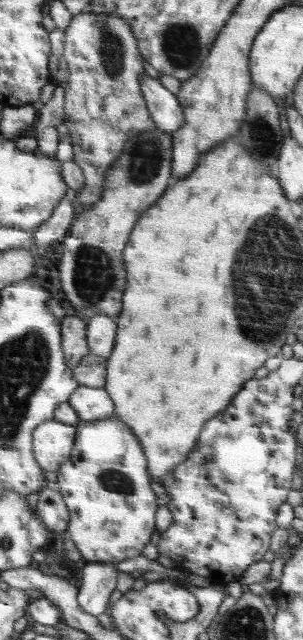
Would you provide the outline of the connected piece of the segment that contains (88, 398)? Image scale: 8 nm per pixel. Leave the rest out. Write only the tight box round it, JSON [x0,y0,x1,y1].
[68,386,116,422]

